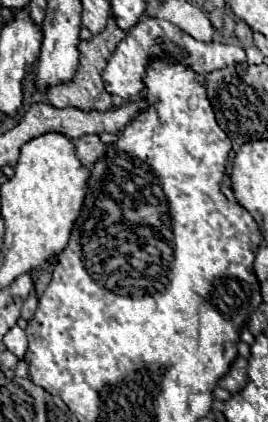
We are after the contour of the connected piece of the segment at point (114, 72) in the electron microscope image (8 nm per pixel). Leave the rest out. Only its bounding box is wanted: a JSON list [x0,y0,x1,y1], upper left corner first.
[102,16,246,100]

